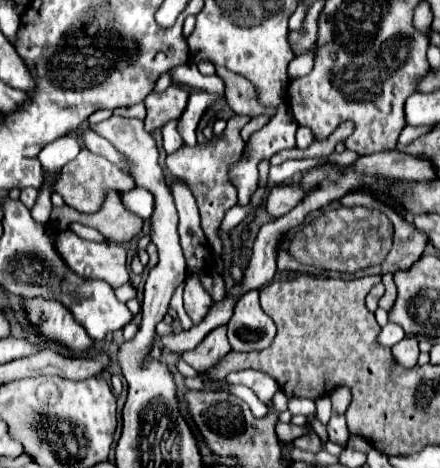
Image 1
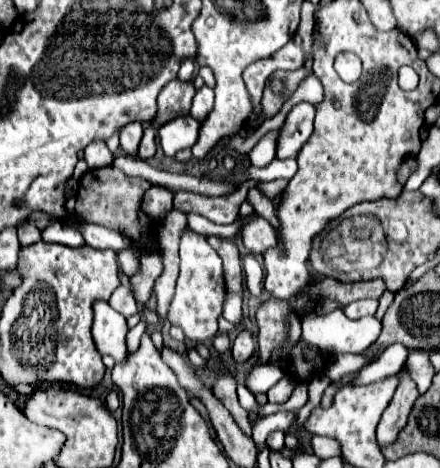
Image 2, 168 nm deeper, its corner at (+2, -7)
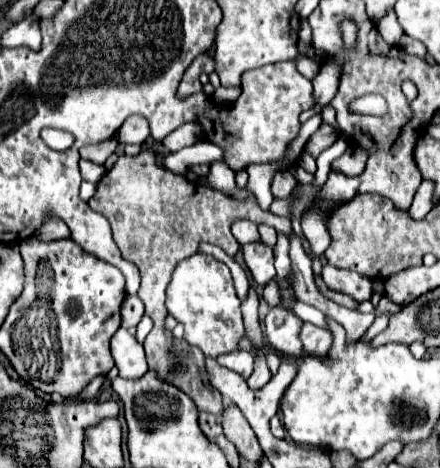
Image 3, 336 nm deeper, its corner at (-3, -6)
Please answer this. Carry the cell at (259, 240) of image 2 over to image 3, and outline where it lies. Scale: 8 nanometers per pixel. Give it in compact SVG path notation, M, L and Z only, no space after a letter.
M253 242L243 246L243 258L245 266L251 270L257 284L267 284L275 278L275 266L273 266L273 248L263 242Z

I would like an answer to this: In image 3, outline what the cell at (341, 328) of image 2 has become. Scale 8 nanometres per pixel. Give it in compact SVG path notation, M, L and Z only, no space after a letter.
M305 322L301 330L301 342L307 356L325 356L333 348L333 334L327 328L319 328L315 324Z

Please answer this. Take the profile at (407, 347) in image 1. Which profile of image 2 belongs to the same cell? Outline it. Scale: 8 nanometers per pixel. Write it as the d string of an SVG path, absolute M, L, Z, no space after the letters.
M400 375L400 385L394 393L394 399L390 401L390 407L384 411L380 425L378 425L378 447L388 447L398 439L398 431L406 427L406 419L414 407L414 401L418 399L418 389L414 381L410 381L408 375Z

